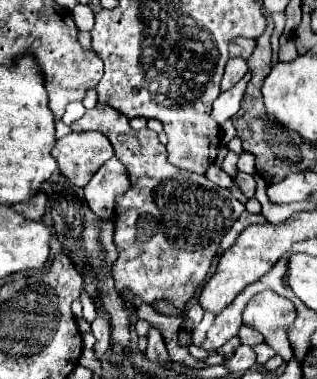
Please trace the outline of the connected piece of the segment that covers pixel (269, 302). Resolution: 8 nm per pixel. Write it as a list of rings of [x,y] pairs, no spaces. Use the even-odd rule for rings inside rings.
[[[271,291],[257,293],[243,311],[243,325],[249,325],[265,335],[265,341],[283,361],[293,357],[291,343],[287,341],[287,325],[295,321],[295,307],[287,297]]]

